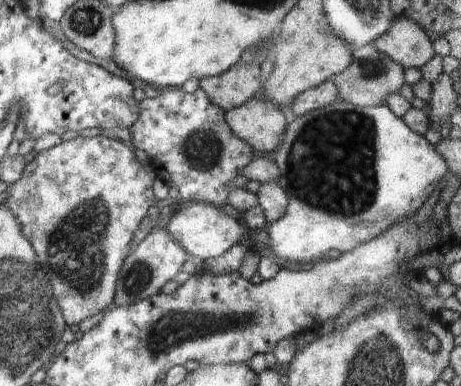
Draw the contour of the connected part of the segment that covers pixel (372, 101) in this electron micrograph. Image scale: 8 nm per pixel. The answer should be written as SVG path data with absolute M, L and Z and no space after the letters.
M372 44L354 49L350 65L332 77L337 87L339 99L360 107L382 104L383 99L391 93L400 92L404 85L404 69L392 57L380 53Z

